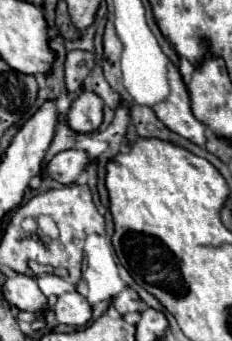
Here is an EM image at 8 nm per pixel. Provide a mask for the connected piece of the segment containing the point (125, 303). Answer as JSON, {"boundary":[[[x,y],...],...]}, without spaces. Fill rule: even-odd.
{"boundary":[[[125,288],[121,294],[117,294],[113,298],[113,306],[117,308],[117,312],[123,316],[127,312],[141,312],[145,308],[143,300],[139,298],[139,294],[133,288]]]}

